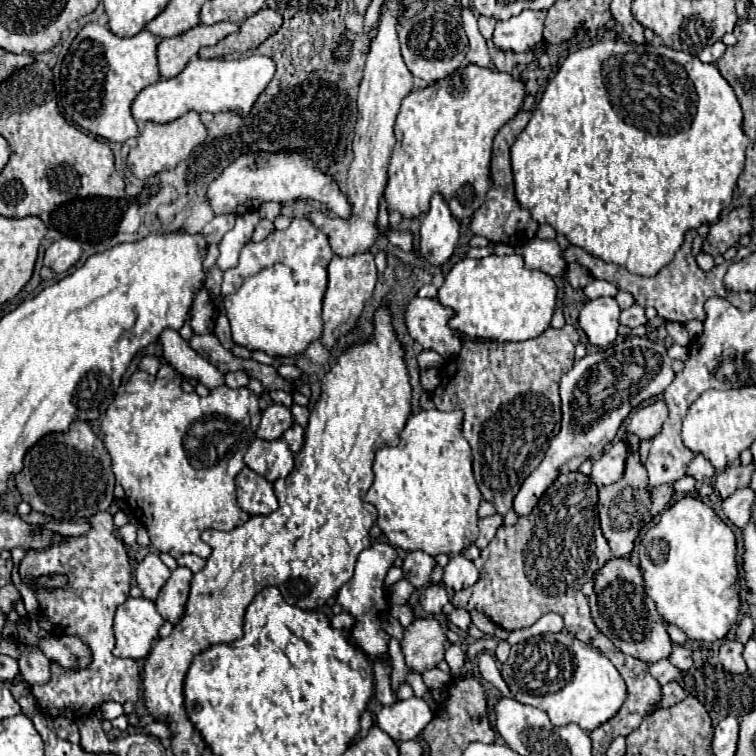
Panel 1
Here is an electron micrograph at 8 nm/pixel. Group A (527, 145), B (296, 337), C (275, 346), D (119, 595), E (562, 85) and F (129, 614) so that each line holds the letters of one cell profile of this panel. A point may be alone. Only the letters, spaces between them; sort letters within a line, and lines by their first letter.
A E
B C
D
F

